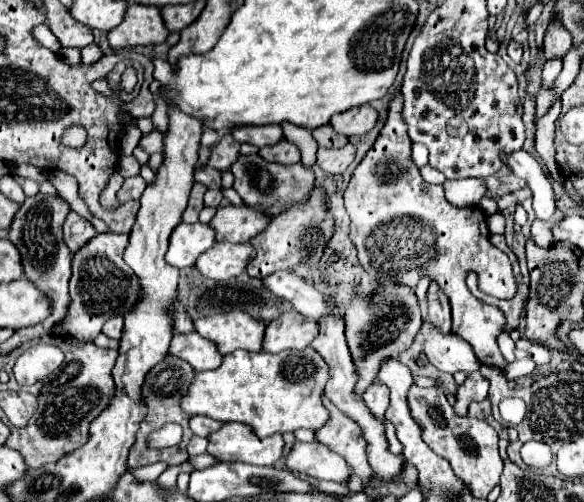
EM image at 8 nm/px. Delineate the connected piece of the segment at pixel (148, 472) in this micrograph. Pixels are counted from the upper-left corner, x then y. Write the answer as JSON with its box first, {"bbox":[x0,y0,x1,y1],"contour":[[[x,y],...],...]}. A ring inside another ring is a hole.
{"bbox":[129,462,169,480],"contour":[[[153,462],[151,466],[145,466],[145,468],[129,468],[129,472],[137,478],[137,480],[155,480],[159,478],[161,472],[165,472],[169,468],[167,462]]]}

